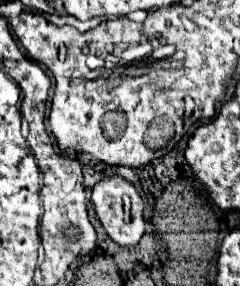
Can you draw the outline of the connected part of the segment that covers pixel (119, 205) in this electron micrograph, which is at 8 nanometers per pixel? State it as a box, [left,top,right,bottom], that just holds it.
[91,174,145,246]

